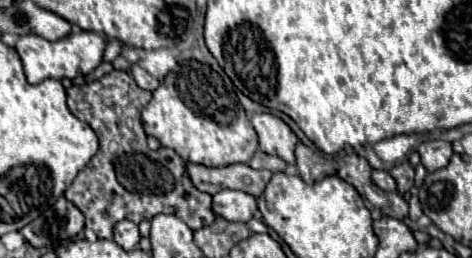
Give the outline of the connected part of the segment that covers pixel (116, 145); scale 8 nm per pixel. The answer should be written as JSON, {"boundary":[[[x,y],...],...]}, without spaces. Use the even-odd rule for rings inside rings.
{"boundary":[[[113,70],[105,74],[101,80],[83,84],[83,86],[71,86],[67,90],[67,106],[69,110],[81,120],[93,128],[93,132],[99,138],[99,152],[91,158],[91,162],[77,174],[73,184],[65,190],[65,198],[75,204],[81,214],[85,216],[85,226],[91,228],[97,238],[113,238],[113,226],[119,220],[133,220],[139,224],[141,220],[151,220],[153,216],[165,212],[165,214],[177,214],[191,230],[199,230],[205,224],[211,224],[215,220],[215,214],[211,210],[211,196],[205,192],[199,192],[193,188],[191,180],[185,174],[185,162],[171,150],[171,148],[161,148],[161,150],[149,150],[147,148],[147,134],[141,124],[141,108],[151,100],[151,92],[141,90],[131,74]],[[137,146],[139,146],[139,190],[137,190]]]}

